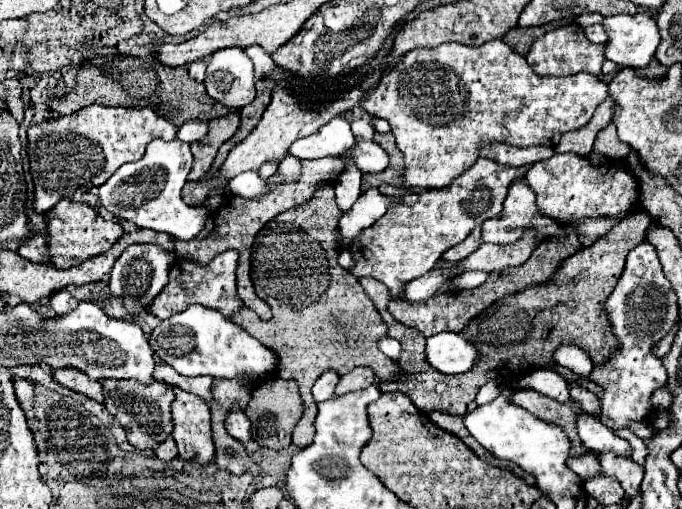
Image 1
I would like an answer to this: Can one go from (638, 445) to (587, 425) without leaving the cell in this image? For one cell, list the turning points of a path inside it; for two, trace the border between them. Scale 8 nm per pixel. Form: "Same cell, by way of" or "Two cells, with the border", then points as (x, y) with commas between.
Two cells, with the border (616, 433), (619, 437), (626, 439), (630, 443), (633, 452), (630, 456)

